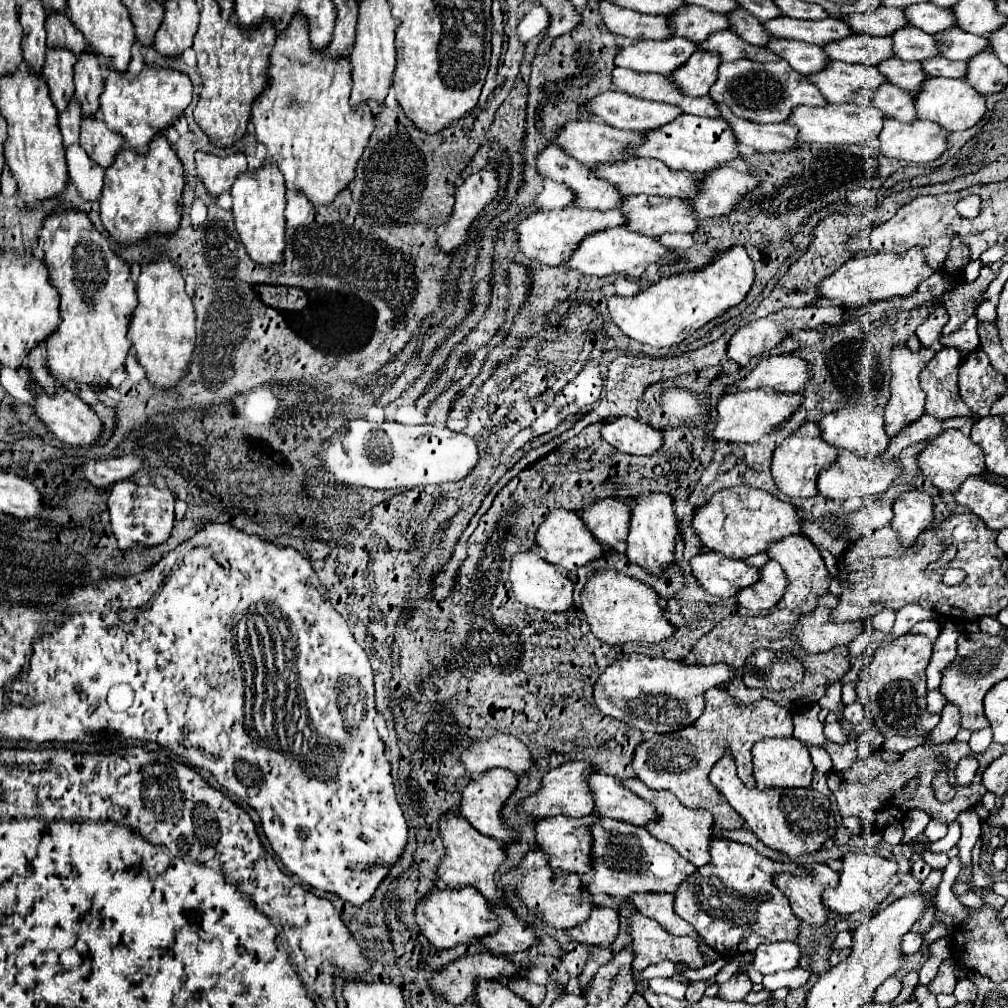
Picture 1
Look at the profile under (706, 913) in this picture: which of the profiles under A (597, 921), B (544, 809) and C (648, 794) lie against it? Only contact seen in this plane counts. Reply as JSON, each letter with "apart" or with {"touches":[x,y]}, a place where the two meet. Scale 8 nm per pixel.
{"A":"apart","B":"apart","C":{"touches":[709,852]}}

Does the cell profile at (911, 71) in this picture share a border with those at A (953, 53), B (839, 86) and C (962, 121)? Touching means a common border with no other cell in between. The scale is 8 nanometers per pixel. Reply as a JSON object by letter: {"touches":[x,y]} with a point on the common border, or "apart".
{"A":"apart","B":{"touches":[883,74]},"C":{"touches":[921,87]}}

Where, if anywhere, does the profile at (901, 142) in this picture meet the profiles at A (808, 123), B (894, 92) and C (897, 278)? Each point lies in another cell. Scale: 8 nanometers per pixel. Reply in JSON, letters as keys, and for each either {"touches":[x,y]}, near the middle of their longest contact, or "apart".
{"A":{"touches":[881,128]},"B":{"touches":[902,121]},"C":"apart"}

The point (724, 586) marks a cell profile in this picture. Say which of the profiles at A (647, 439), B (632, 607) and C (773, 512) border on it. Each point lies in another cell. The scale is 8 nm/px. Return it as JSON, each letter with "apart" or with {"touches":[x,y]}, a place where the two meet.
{"A":"apart","B":"apart","C":{"touches":[724,555]}}

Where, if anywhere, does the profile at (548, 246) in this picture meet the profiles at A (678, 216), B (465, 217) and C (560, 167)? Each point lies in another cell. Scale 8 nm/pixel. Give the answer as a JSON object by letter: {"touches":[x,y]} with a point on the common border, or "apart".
{"A":{"touches":[624,216]},"B":"apart","C":{"touches":[596,209]}}

